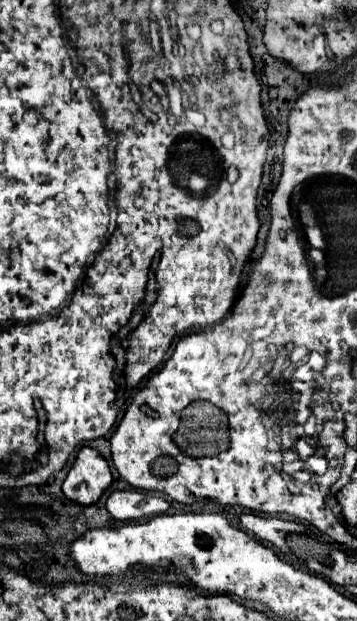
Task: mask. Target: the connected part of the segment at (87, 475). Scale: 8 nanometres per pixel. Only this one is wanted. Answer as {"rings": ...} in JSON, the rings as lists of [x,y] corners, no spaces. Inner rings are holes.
{"rings":[[[82,448],[62,484],[62,492],[76,504],[94,504],[112,484],[106,460],[92,448]]]}

